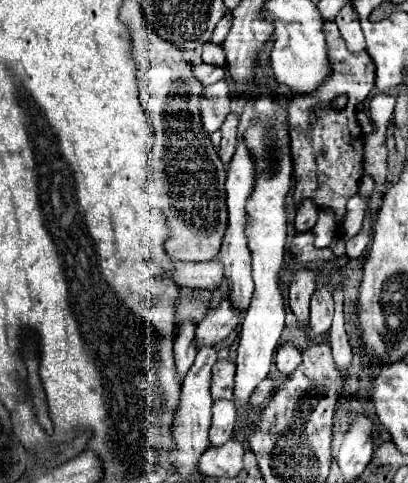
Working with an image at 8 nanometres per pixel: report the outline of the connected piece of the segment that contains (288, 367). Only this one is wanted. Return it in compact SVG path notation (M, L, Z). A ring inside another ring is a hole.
M286 342L286 344L282 344L282 346L276 350L274 364L276 364L276 368L278 368L280 372L284 372L284 374L294 372L300 362L302 362L300 350L298 350L292 342Z

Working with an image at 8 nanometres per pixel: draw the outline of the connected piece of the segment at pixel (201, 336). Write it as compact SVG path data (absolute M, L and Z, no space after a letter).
M228 296L220 300L216 308L208 310L208 316L198 324L196 328L196 348L216 346L222 342L228 334L232 334L240 324L240 312L234 312L234 308L228 302Z

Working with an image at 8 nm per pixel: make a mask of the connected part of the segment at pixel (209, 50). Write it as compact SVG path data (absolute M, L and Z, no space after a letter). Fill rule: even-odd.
M212 42L206 44L206 46L202 48L202 62L208 62L208 64L214 64L214 66L224 68L224 66L226 66L226 60L224 60L222 48L216 46L216 44L212 44Z

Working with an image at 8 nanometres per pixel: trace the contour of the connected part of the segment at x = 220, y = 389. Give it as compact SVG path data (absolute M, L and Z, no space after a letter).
M218 360L212 368L212 398L220 400L220 398L232 398L234 394L234 372L236 366L230 360Z

